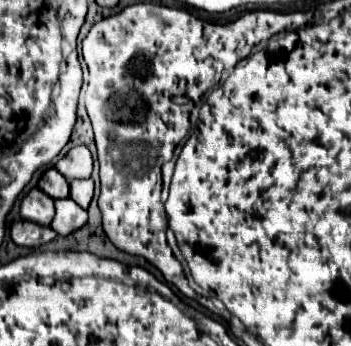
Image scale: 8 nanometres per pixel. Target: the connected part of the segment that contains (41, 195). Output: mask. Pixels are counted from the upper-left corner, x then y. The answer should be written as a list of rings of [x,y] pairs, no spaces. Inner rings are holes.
[[[33,188],[21,202],[21,218],[29,222],[37,222],[41,226],[49,226],[55,216],[55,206],[45,192],[39,188]]]

